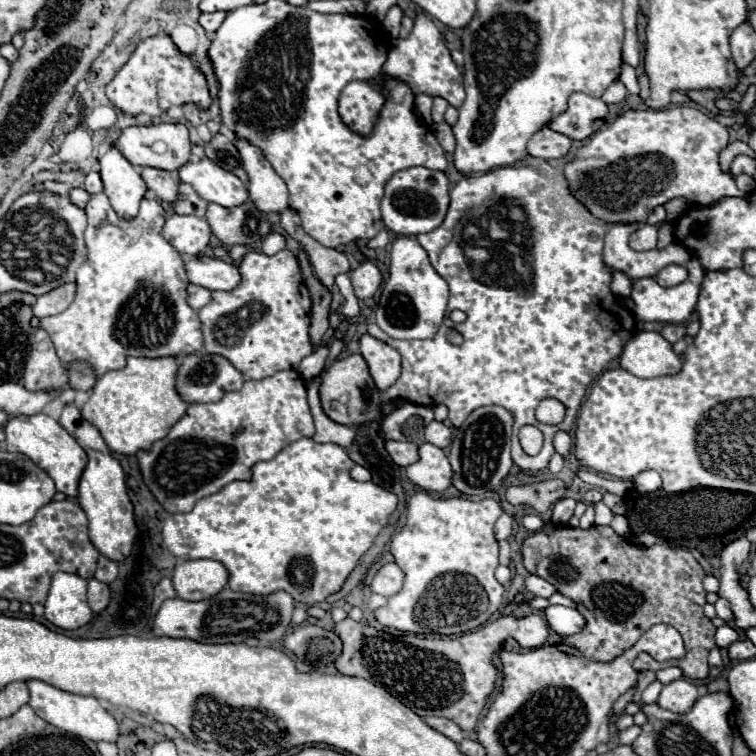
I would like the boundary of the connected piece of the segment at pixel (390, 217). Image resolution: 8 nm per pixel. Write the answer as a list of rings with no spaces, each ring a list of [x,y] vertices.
[[[422,166],[396,172],[384,186],[384,198],[380,204],[382,220],[386,228],[400,236],[416,236],[416,234],[438,228],[448,210],[448,202],[450,202],[448,188],[450,186],[448,186],[448,178],[444,176],[444,172],[428,170]]]

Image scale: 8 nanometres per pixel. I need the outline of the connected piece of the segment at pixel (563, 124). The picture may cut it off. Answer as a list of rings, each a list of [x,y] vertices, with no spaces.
[[[574,92],[568,98],[568,108],[556,118],[552,118],[548,126],[572,140],[586,140],[596,132],[596,124],[602,122],[606,114],[608,106],[600,98]]]

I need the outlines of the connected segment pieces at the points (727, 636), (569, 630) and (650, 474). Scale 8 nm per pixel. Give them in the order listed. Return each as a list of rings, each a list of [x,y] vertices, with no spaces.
[[[726,624],[726,626],[722,626],[722,628],[716,630],[716,646],[718,648],[728,648],[736,640],[738,640],[738,634],[736,634],[736,630],[732,626]]]
[[[566,606],[546,608],[546,620],[548,620],[548,626],[560,636],[578,634],[584,628],[584,616],[578,610],[566,608]]]
[[[644,470],[644,472],[640,472],[640,474],[632,480],[632,484],[634,484],[634,488],[636,488],[638,492],[642,492],[642,494],[646,494],[646,492],[656,492],[656,490],[662,486],[660,476],[658,476],[654,470]]]

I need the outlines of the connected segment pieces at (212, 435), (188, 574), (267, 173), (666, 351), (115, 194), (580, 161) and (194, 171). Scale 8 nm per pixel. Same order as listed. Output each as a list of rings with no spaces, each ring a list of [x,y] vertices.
[[[296,370],[276,372],[264,380],[248,380],[238,392],[228,392],[220,402],[190,404],[186,416],[170,430],[164,440],[158,440],[150,452],[138,452],[140,470],[146,486],[152,490],[162,508],[170,514],[190,512],[192,506],[232,480],[244,480],[250,476],[250,466],[262,460],[272,460],[284,446],[300,438],[314,436],[314,424],[306,402],[306,384]]]
[[[186,560],[174,570],[174,588],[184,600],[206,600],[228,584],[228,570],[216,560]]]
[[[244,138],[234,140],[244,170],[250,176],[248,192],[254,200],[256,208],[262,212],[282,212],[288,208],[288,188],[284,180],[274,172],[270,162],[264,158],[262,150],[258,146],[252,146],[252,142]]]
[[[642,330],[624,346],[620,366],[638,378],[668,376],[680,372],[684,354],[676,354],[662,334]]]
[[[110,146],[100,158],[100,178],[104,182],[104,194],[110,198],[116,214],[126,220],[134,218],[146,194],[146,186],[140,178],[140,170],[132,166],[116,146]]]
[[[670,106],[664,110],[628,110],[614,124],[596,132],[576,160],[566,164],[570,192],[600,220],[610,224],[644,222],[652,208],[666,204],[676,196],[688,198],[696,206],[710,206],[720,198],[746,198],[746,192],[736,188],[734,178],[718,166],[718,154],[728,146],[728,128],[692,106]]]
[[[202,158],[198,162],[186,162],[178,170],[178,178],[180,182],[190,184],[206,202],[214,202],[226,208],[240,206],[248,198],[246,186],[234,174],[222,170],[208,158]]]

